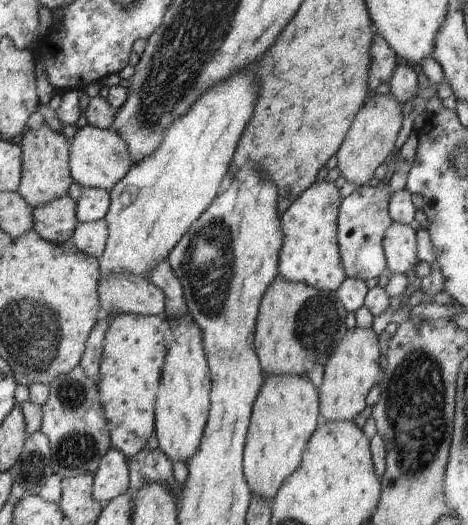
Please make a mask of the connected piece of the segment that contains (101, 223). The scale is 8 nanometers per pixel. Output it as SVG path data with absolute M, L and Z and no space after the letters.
M104 220L79 222L71 241L81 252L100 259L105 250L108 232L107 223Z

